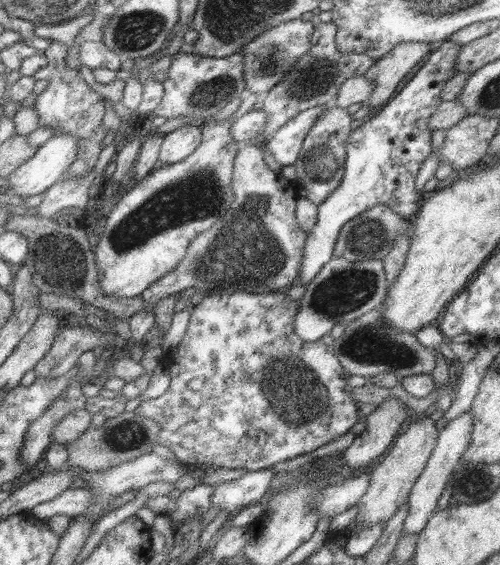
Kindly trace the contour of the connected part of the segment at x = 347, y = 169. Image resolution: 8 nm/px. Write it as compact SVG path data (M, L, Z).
M446 40L434 46L415 74L374 117L355 130L346 141L344 172L339 185L317 205L316 222L307 232L300 262L298 282L307 285L320 266L333 256L333 248L342 225L377 204L386 204L400 216L411 218L420 208L420 192L414 186L420 163L430 154L428 118L440 105L444 83L454 76L454 58L462 45Z

